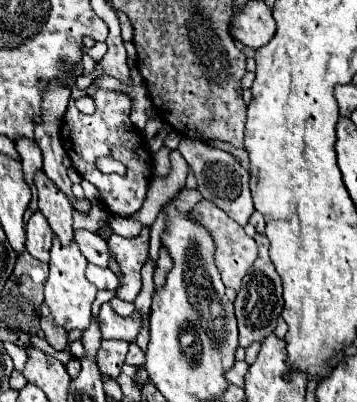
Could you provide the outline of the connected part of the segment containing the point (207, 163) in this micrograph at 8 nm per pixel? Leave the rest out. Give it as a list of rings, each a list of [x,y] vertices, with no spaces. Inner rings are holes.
[[[182,138],[180,140],[180,146],[178,150],[182,152],[182,156],[186,158],[190,170],[194,172],[196,176],[196,184],[198,184],[198,190],[200,194],[214,202],[216,206],[220,206],[220,210],[224,210],[232,220],[236,220],[240,226],[246,226],[248,224],[248,218],[252,216],[254,212],[254,204],[252,204],[252,196],[250,196],[250,188],[248,188],[248,174],[246,170],[240,166],[240,162],[224,152],[224,150],[218,150],[214,146],[208,146],[204,142],[198,142],[198,140],[190,140],[190,138]]]

